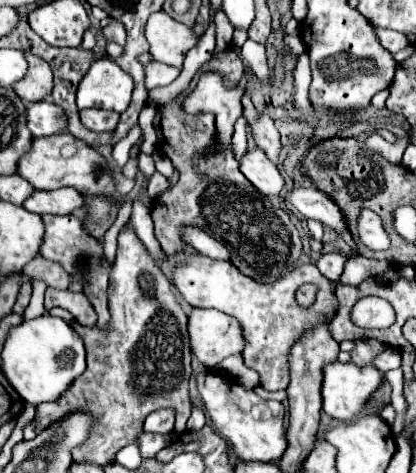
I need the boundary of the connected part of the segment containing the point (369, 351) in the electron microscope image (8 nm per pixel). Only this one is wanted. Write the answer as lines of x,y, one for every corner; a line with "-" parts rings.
358,339
356,341
356,349
350,355
352,355
352,361
358,367
364,367
364,365
372,365
374,357
380,355
384,349
386,347
376,339

